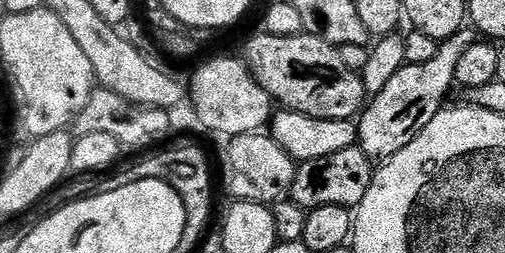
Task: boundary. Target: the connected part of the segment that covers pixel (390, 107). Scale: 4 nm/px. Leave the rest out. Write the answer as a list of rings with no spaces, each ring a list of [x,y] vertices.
[[[462,30],[451,39],[444,41],[438,47],[435,58],[427,58],[425,64],[406,64],[399,70],[399,74],[391,77],[391,82],[379,90],[377,96],[372,97],[366,104],[356,121],[357,144],[367,154],[367,158],[374,162],[390,160],[403,146],[411,146],[417,135],[446,107],[449,91],[455,88],[455,66],[459,64],[459,57],[467,46],[478,43],[476,31]]]

